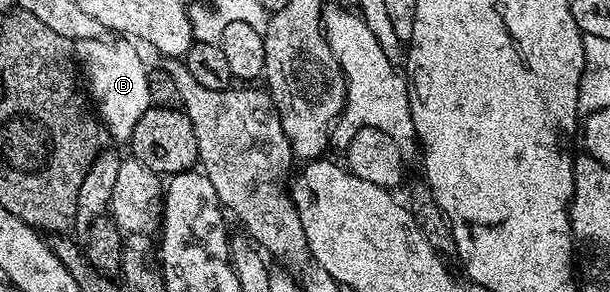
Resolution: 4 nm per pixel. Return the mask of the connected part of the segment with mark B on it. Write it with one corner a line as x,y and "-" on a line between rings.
99,36
76,42
75,56
84,84
85,81
89,84
87,93
95,106
96,116
103,122
103,129
105,125
106,131
115,140
128,143
135,131
135,123
139,123
139,119
143,119
143,111
151,107
147,91
149,69
144,59
137,54
136,44
125,39
105,40
104,36

